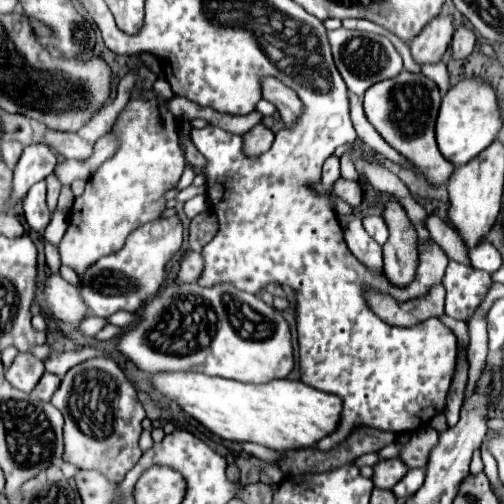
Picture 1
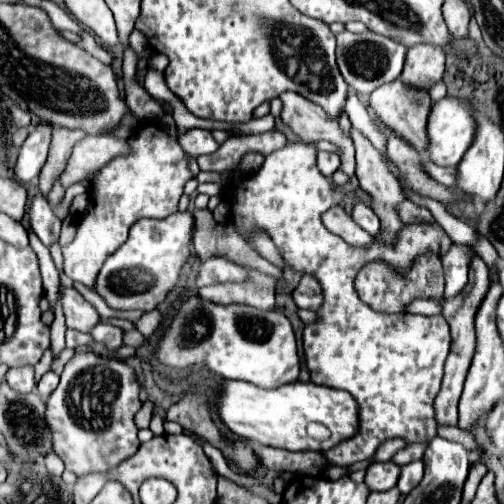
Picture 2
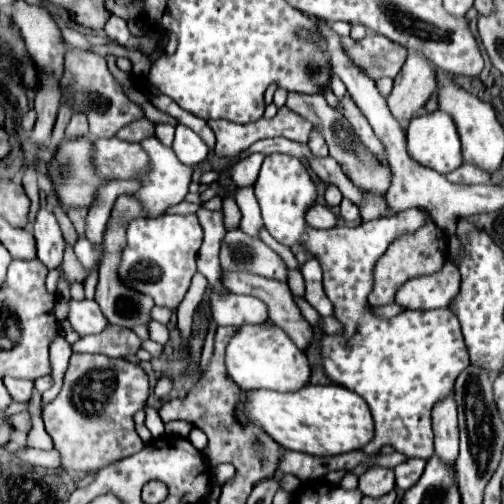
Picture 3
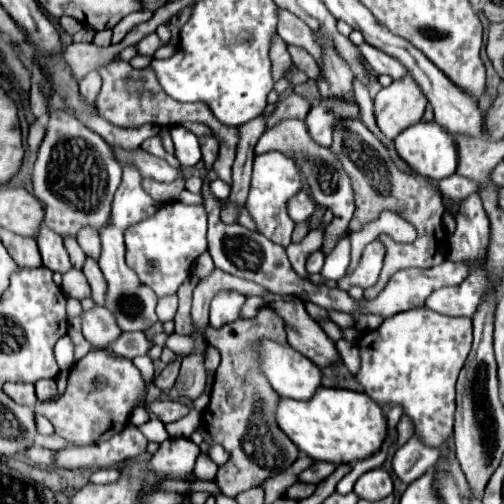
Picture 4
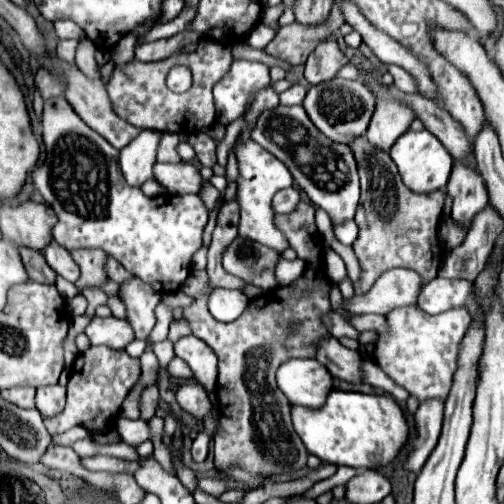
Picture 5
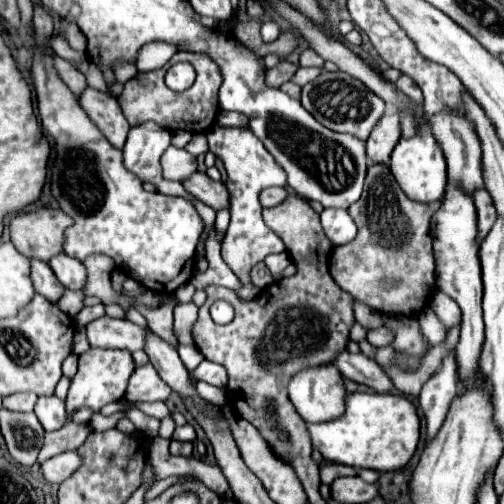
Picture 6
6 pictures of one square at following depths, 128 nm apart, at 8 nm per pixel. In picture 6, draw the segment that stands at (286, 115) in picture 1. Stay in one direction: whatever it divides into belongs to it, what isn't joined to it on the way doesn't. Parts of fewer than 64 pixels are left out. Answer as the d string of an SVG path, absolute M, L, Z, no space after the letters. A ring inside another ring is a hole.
M370 166L360 200L348 208L358 226L358 234L352 242L336 246L330 256L330 274L336 284L350 292L358 302L380 314L420 314L418 310L430 304L430 298L436 290L430 218L438 206L440 200L434 204L420 204L410 200L396 184L388 166ZM380 280L392 280L394 286L380 288Z

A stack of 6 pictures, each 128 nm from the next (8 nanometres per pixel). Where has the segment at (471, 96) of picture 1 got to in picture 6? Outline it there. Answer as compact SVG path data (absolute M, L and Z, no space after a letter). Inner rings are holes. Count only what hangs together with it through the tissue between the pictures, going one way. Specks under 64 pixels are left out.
M430 132L416 134L412 138L400 138L392 158L390 158L390 172L396 178L398 186L410 200L418 200L422 204L436 202L444 196L446 190L446 160L442 148L436 144Z

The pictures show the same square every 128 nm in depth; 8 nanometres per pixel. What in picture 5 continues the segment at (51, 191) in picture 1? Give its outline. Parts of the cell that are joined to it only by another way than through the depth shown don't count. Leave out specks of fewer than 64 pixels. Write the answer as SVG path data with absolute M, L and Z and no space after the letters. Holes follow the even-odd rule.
M80 40L78 48L76 48L76 64L88 78L100 78L96 60L94 60L94 46L90 42Z

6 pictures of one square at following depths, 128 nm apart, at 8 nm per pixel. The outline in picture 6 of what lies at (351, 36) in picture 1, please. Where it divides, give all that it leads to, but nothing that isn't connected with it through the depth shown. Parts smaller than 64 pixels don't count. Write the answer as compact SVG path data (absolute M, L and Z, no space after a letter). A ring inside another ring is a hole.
M406 74L400 76L398 82L396 82L396 88L400 88L410 100L416 100L416 102L422 106L422 102L424 102L424 100L422 100L422 98L424 98L424 96L422 96L422 90L416 88L416 82L414 82L410 76L406 76Z

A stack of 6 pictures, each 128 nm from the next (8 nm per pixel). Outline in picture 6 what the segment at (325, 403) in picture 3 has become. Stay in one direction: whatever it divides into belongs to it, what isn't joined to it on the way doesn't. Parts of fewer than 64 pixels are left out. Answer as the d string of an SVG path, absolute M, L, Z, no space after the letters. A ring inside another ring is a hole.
M356 392L348 394L344 416L322 424L308 424L308 432L312 446L330 462L392 472L404 468L416 452L420 440L420 418L416 406L404 394Z

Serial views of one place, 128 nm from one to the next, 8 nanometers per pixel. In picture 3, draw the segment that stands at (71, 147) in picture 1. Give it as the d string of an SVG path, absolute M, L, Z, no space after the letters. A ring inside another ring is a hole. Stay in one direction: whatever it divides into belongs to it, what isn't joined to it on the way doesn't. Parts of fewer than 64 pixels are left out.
M100 138L96 146L96 166L108 180L140 178L150 168L148 154L140 144L118 138Z

